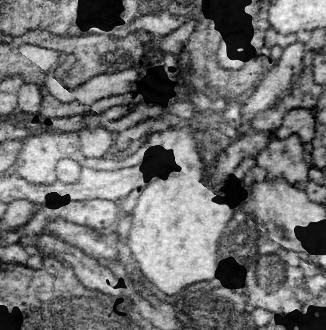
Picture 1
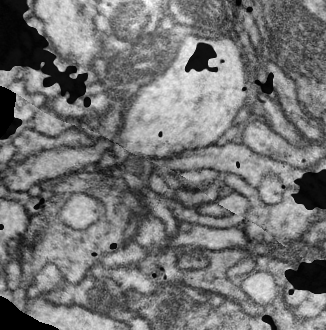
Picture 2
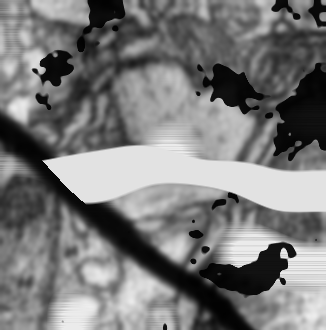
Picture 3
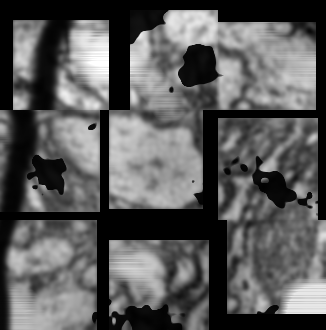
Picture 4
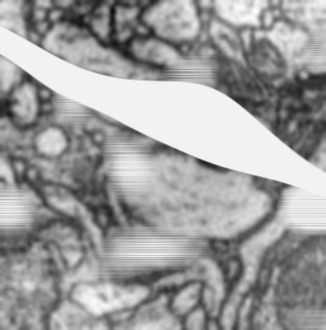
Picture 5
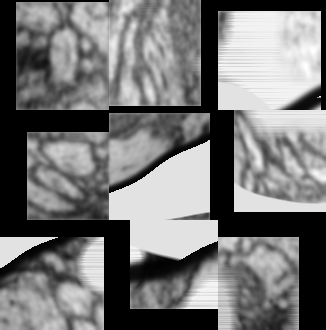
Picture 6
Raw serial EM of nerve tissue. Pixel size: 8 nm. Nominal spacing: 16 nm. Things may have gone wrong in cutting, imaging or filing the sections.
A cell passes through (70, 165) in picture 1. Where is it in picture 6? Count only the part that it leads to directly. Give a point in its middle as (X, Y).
(75, 301)

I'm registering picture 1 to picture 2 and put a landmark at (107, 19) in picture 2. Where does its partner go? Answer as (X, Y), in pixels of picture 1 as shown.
(289, 264)

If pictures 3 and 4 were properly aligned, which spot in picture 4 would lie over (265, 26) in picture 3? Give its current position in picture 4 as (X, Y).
(222, 105)

